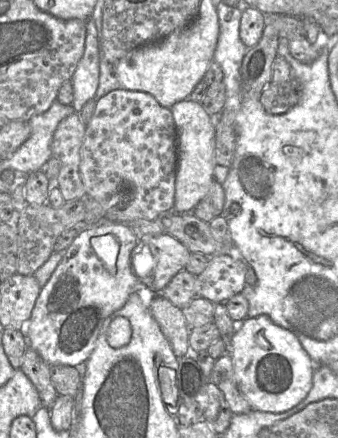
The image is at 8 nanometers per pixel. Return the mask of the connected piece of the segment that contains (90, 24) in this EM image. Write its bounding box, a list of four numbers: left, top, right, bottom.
[72,18,100,112]

